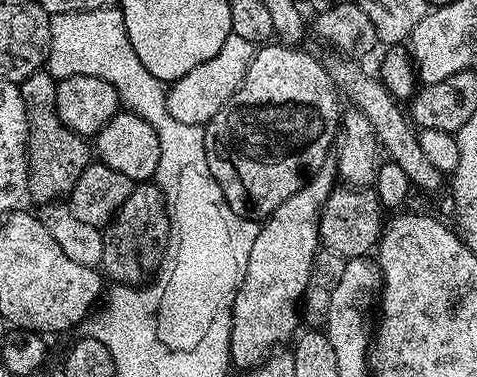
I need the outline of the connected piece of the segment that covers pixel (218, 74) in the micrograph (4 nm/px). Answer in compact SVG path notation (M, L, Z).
M230 33L227 39L223 39L223 47L219 47L219 52L211 55L207 63L199 63L199 67L187 71L187 75L168 86L167 111L171 111L171 119L202 127L208 125L211 118L223 111L231 95L239 91L247 75L247 67L251 67L254 52L254 45L247 43L247 39L239 39L239 35Z

